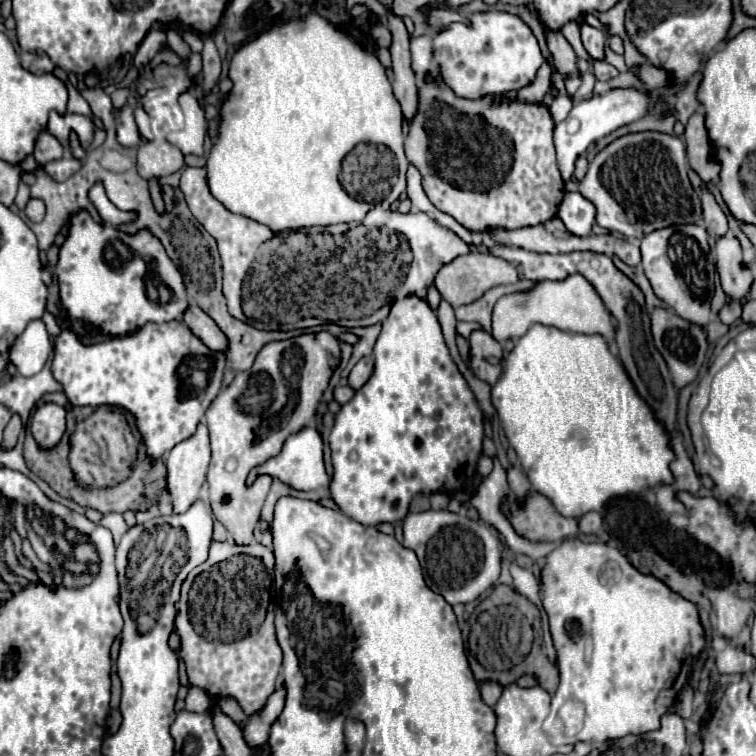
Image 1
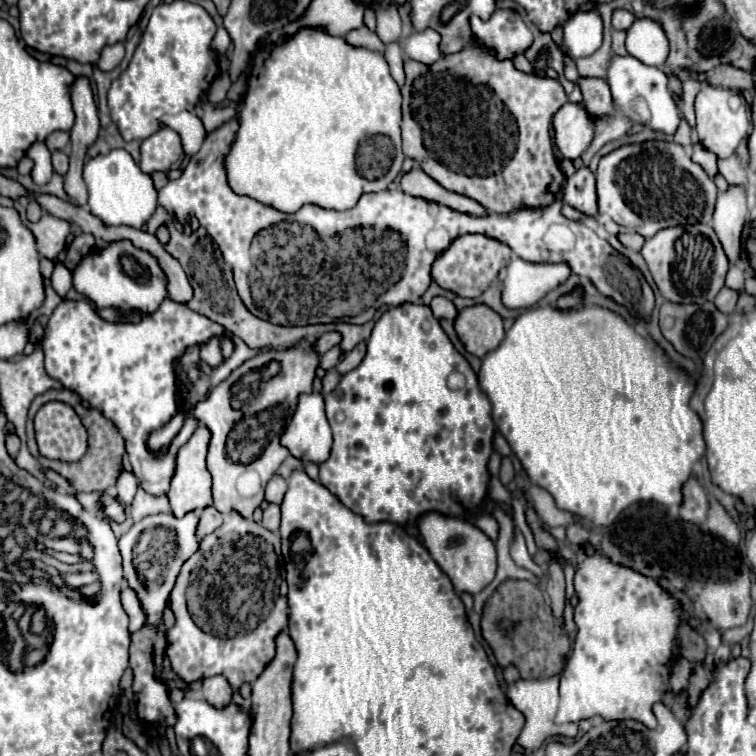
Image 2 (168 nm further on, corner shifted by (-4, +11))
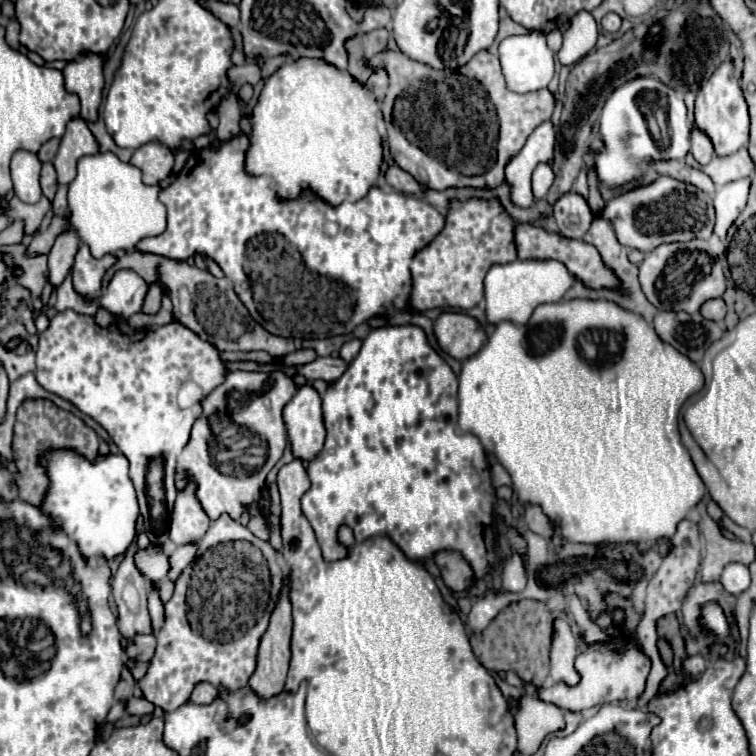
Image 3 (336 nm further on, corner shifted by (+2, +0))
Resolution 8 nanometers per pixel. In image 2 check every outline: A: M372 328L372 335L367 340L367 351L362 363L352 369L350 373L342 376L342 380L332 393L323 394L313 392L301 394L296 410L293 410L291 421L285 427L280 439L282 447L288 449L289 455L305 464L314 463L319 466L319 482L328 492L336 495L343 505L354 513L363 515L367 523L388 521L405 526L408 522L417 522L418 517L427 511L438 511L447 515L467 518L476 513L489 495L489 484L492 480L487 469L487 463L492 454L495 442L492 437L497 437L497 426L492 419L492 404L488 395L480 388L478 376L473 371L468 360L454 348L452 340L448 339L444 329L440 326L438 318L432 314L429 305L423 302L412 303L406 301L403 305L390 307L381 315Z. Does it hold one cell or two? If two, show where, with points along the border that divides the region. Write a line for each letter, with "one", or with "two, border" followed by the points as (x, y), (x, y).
A: two, border (323, 394), (324, 413), (332, 433), (332, 444), (329, 457), (318, 465)

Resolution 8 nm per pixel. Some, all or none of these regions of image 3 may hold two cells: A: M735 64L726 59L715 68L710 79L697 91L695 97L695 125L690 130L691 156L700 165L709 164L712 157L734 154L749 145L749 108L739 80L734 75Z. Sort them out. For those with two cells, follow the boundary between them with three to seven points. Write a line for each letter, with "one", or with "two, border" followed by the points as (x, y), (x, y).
A: two, border (694, 125), (697, 125), (707, 135), (715, 154)

